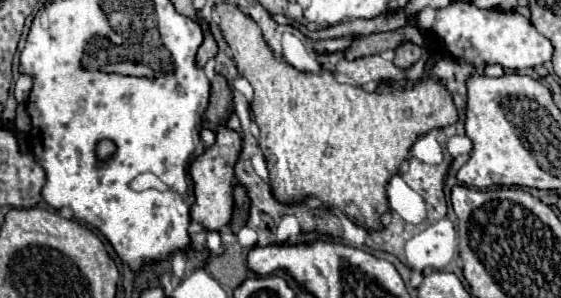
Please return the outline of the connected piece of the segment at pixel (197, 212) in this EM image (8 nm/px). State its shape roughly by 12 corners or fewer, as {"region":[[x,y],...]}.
{"region":[[225,124],[189,164],[191,220],[229,224],[241,136]]}

